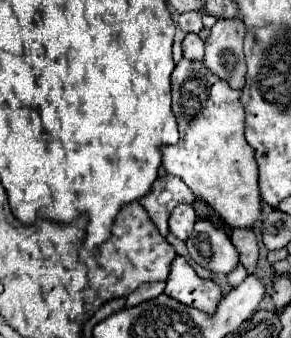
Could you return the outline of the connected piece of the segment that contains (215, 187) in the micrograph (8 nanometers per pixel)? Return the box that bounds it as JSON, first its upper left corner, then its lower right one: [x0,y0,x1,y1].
[163,58,261,228]

